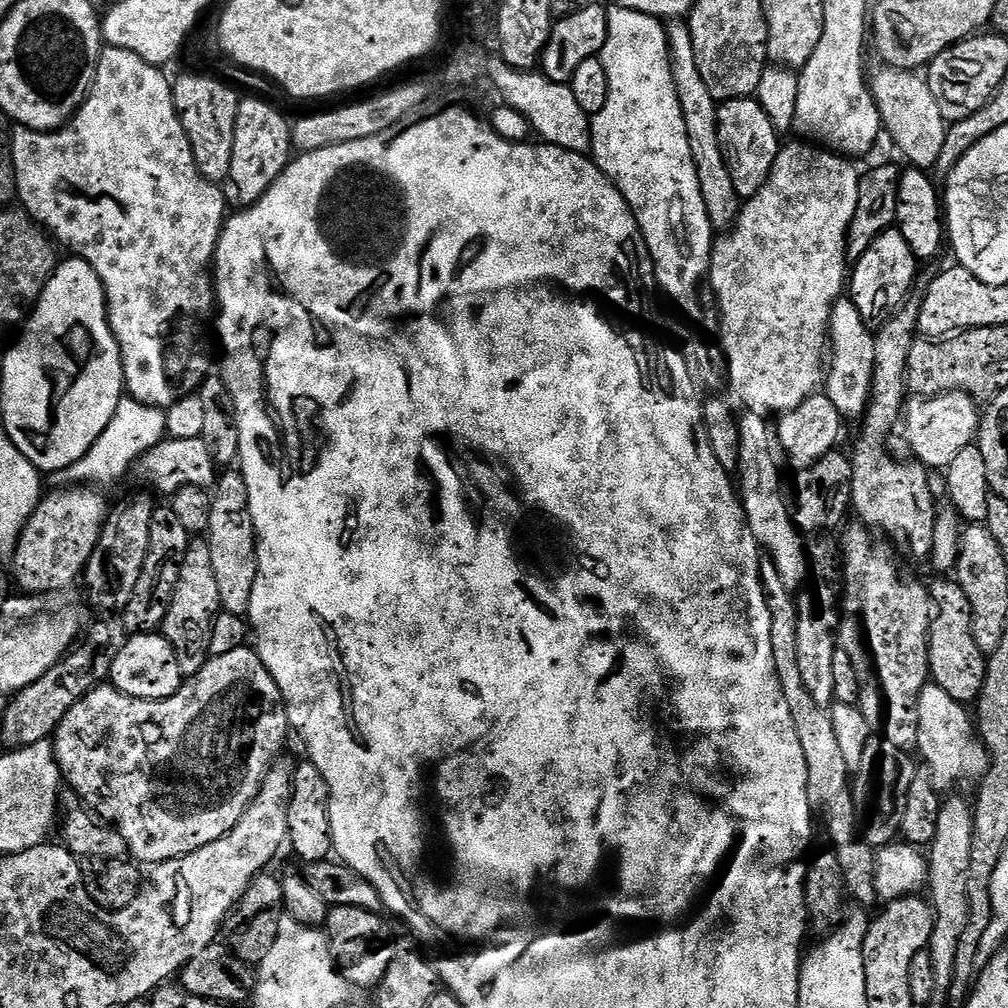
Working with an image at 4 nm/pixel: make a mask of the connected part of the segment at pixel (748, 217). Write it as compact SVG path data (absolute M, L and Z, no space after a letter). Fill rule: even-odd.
M807 142L808 144L788 144L785 143L780 149L778 158L772 167L772 173L767 182L762 186L762 190L758 190L758 194L747 197L746 203L740 209L740 216L736 219L736 223L731 228L727 229L723 234L715 237L712 246L712 266L710 269L710 287L716 293L716 304L720 308L720 324L724 327L724 336L722 332L722 347L724 349L724 357L728 359L728 374L727 379L732 380L732 388L740 395L741 405L744 408L754 410L754 414L763 416L765 418L775 417L777 414L783 414L794 410L798 406L802 406L804 400L809 400L811 396L817 395L821 391L822 385L826 380L826 349L830 344L830 329L832 326L832 307L836 305L837 300L841 299L846 292L846 281L850 276L850 261L848 259L848 231L854 222L854 214L858 210L858 198L860 197L860 182L862 179L861 173L856 173L856 168L851 159L845 158L823 146L817 146L815 143Z

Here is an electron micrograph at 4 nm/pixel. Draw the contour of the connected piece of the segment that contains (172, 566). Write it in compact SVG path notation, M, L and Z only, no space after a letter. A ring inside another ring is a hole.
M171 506L157 507L150 522L150 550L138 586L134 586L134 595L130 597L130 606L126 606L122 617L124 630L128 636L141 636L151 632L159 633L166 622L166 613L170 611L170 602L178 586L178 574L182 574L182 562L190 543L190 533L182 526Z

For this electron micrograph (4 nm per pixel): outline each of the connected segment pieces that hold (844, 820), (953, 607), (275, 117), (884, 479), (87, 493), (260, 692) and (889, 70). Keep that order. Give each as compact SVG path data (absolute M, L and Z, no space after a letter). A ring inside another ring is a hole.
M771 558L761 559L760 562L760 577L762 578L762 586L764 587L764 593L768 599L768 609L770 610L770 638L774 642L774 660L778 666L778 678L782 682L782 694L786 694L786 703L790 706L790 718L794 718L794 726L798 730L798 742L802 746L802 750L806 754L806 774L808 775L808 796L813 802L813 805L817 809L820 808L824 811L824 818L828 826L828 836L832 839L831 847L834 849L836 857L838 858L839 865L842 866L842 874L844 875L844 887L846 889L847 895L852 896L857 900L857 905L868 906L864 904L877 903L878 897L876 894L876 852L868 844L867 840L862 838L862 829L858 823L858 805L853 792L850 787L850 769L846 764L845 755L842 754L842 749L840 743L837 741L837 733L834 730L834 722L831 721L831 714L828 708L823 708L818 706L818 702L814 702L814 698L810 694L810 690L806 690L806 682L802 682L802 673L798 667L798 610L796 609L797 597L794 595L793 589L786 586L786 582L782 580L782 574L779 573L779 568Z
M936 578L930 591L934 605L932 638L928 642L928 670L931 683L938 685L950 698L968 706L979 701L988 674L986 654L976 641L976 627L972 625L972 607L966 590L952 578Z
M245 95L238 106L234 126L234 155L230 157L230 174L222 182L224 199L233 209L249 208L274 186L293 159L292 124L268 100Z
M909 298L892 315L891 320L885 320L875 329L874 335L874 378L872 379L872 396L868 399L868 411L862 417L864 423L864 441L856 453L851 453L852 462L852 508L861 521L873 530L881 528L883 535L889 541L895 542L901 549L905 548L916 560L927 561L932 554L934 546L934 526L936 525L936 514L938 505L932 497L932 484L928 481L929 469L919 462L907 464L904 460L895 460L890 453L884 449L884 443L892 431L897 431L902 420L902 413L906 403L908 391L908 363L910 362L910 350L918 339L920 327L920 300Z
M64 486L61 492L52 492L49 496L47 493L36 505L10 561L21 593L68 592L71 584L83 577L84 567L90 562L90 554L94 554L110 513L108 500L100 492L103 491L96 486Z
M245 646L238 650L230 650L230 654L209 658L202 666L202 670L198 670L198 674L187 677L180 685L180 689L165 700L143 700L127 696L119 692L111 682L98 685L72 707L66 718L62 718L54 733L54 747L60 774L67 787L75 792L99 819L120 831L122 838L128 843L128 851L133 861L141 865L155 866L164 864L167 860L177 860L180 856L190 854L202 846L210 846L210 842L218 842L218 838L234 830L234 826L240 821L250 802L254 802L260 784L272 769L274 761L283 753L280 751L283 750L288 736L290 737L290 725L282 694L270 670L266 670L262 658L256 653L255 647Z
M880 66L873 76L871 73L870 87L874 102L880 111L883 131L896 143L897 150L908 159L907 163L912 166L935 166L938 162L938 154L942 154L942 145L946 143L949 121L945 120L942 110L938 110L938 102L934 94L930 94L927 79L916 70Z

